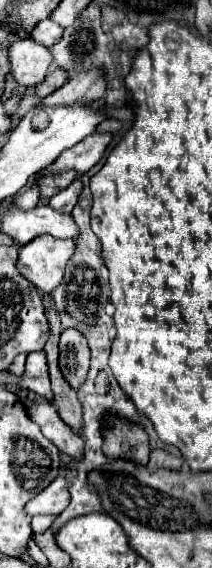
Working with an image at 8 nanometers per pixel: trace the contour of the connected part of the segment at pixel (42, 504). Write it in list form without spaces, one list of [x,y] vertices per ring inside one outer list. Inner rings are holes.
[[[56,477],[44,491],[40,491],[32,501],[26,503],[26,511],[36,515],[58,515],[62,513],[70,503],[70,493],[64,477]]]

